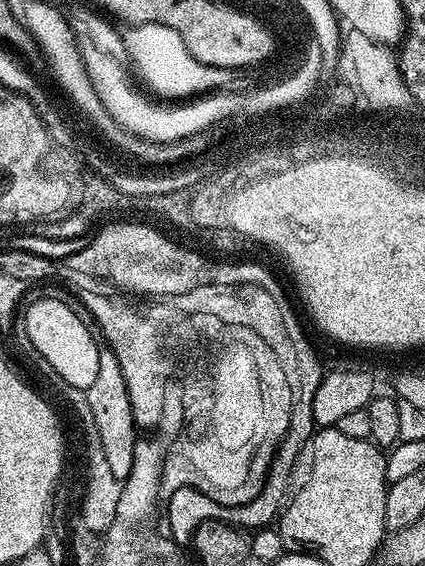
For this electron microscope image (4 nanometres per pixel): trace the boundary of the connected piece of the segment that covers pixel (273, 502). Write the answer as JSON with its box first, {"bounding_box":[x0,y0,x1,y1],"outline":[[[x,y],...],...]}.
{"bounding_box":[168,356,323,544],"outline":[[[301,356],[301,396],[297,396],[297,408],[291,408],[291,422],[289,423],[289,433],[285,439],[277,446],[277,453],[273,456],[273,461],[269,467],[269,473],[265,479],[265,488],[258,494],[255,507],[246,506],[244,508],[232,508],[223,506],[211,498],[207,498],[197,488],[188,486],[177,486],[170,494],[170,506],[168,508],[170,518],[170,534],[178,544],[188,544],[193,539],[193,531],[208,520],[222,520],[228,524],[238,525],[246,530],[256,530],[272,525],[280,517],[294,487],[293,471],[295,462],[307,446],[307,442],[313,434],[309,430],[309,396],[315,396],[313,388],[319,390],[317,383],[317,368],[323,364],[322,357]]]}

